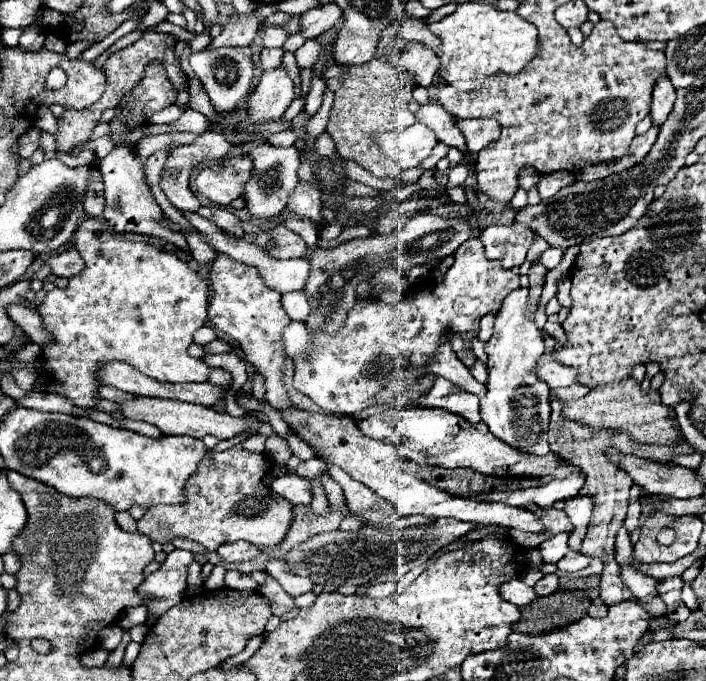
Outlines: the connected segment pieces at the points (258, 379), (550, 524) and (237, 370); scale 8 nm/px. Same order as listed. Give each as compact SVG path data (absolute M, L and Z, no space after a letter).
M257 371L254 372L252 376L252 395L255 399L257 399L260 402L263 402L265 400L265 385L264 385L264 379L261 376L261 374Z
M547 510L545 516L541 516L541 520L545 520L545 528L549 528L549 534L559 534L559 532L567 532L571 534L575 530L575 526L571 524L569 516L563 512L563 510Z
M227 352L227 354L207 354L203 358L209 366L227 370L231 378L235 380L235 388L241 388L247 382L247 362L237 354L237 352Z

